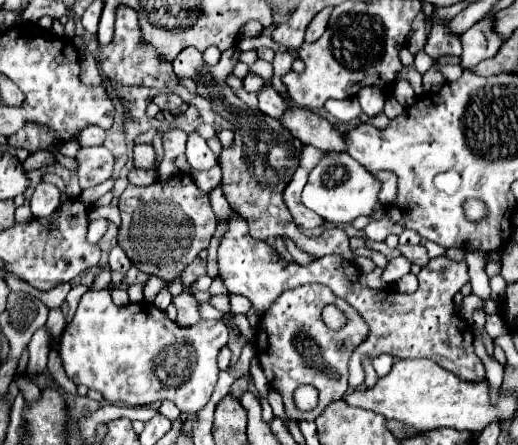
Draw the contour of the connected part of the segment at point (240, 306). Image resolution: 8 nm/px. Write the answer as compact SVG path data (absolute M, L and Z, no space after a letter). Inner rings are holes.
M231 294L229 300L231 300L231 314L247 314L247 310L251 308L251 302L245 296Z

